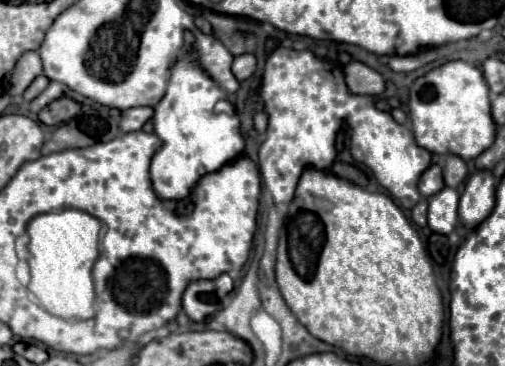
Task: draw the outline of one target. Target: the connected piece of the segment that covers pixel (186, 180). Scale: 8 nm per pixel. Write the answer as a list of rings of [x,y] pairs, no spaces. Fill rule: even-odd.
[[[187,51],[187,55],[177,59],[171,67],[167,93],[155,107],[153,115],[155,133],[163,141],[161,149],[151,159],[153,189],[161,199],[175,201],[179,213],[191,209],[189,195],[205,173],[221,169],[245,149],[239,131],[239,118],[213,111],[215,103],[227,97],[225,91],[201,71],[201,67],[195,63],[195,59],[191,59],[191,55],[193,53]]]

